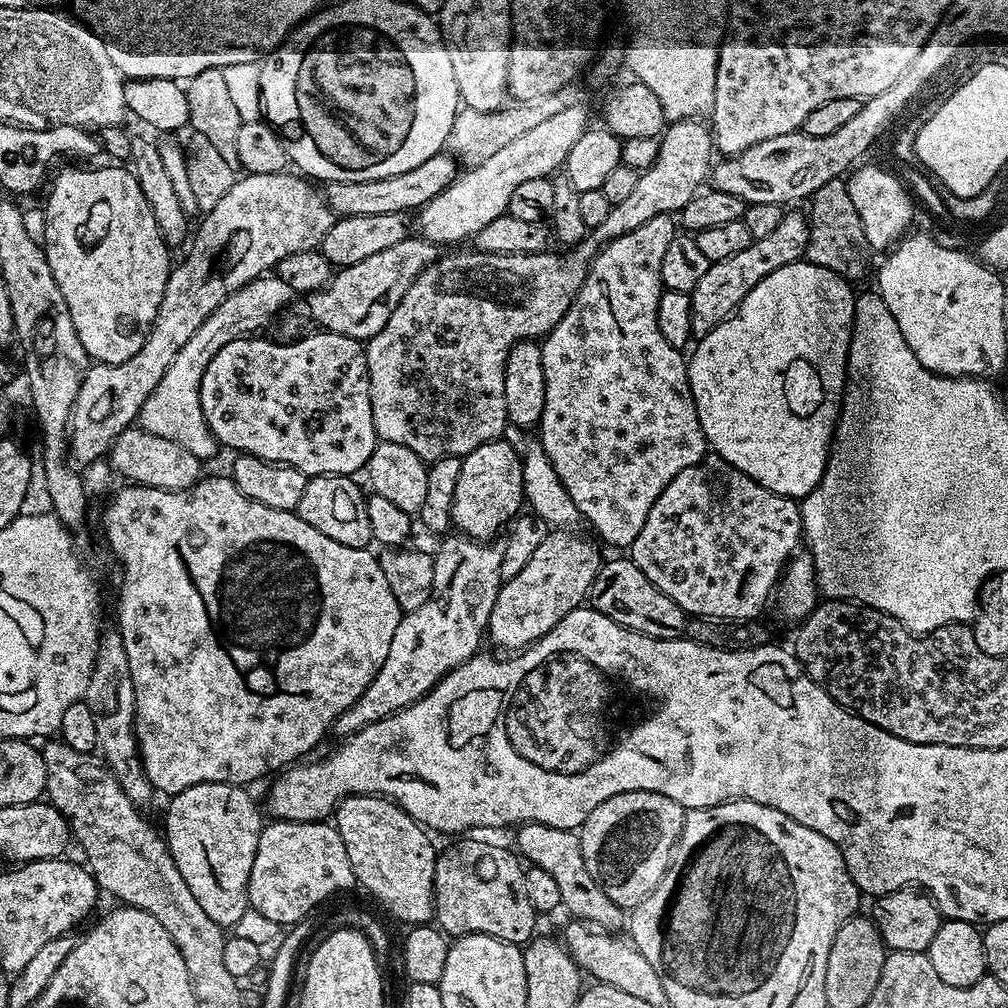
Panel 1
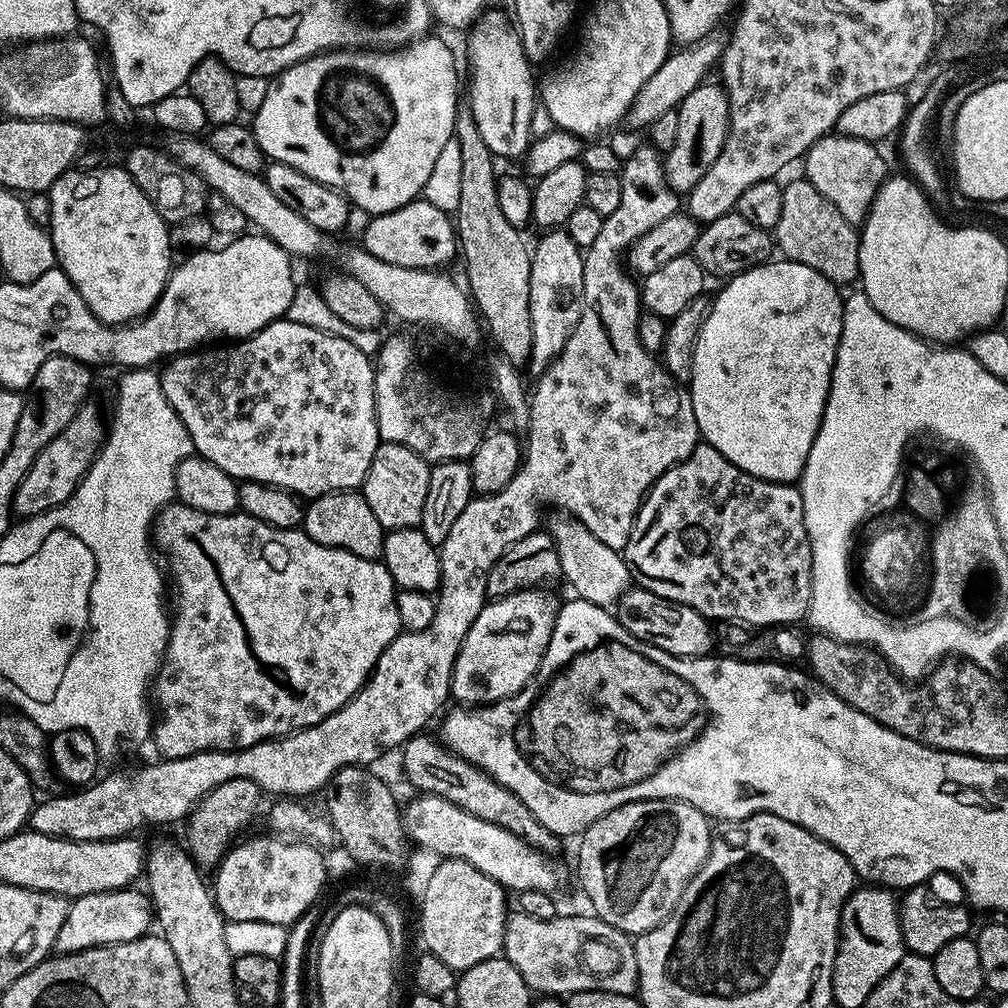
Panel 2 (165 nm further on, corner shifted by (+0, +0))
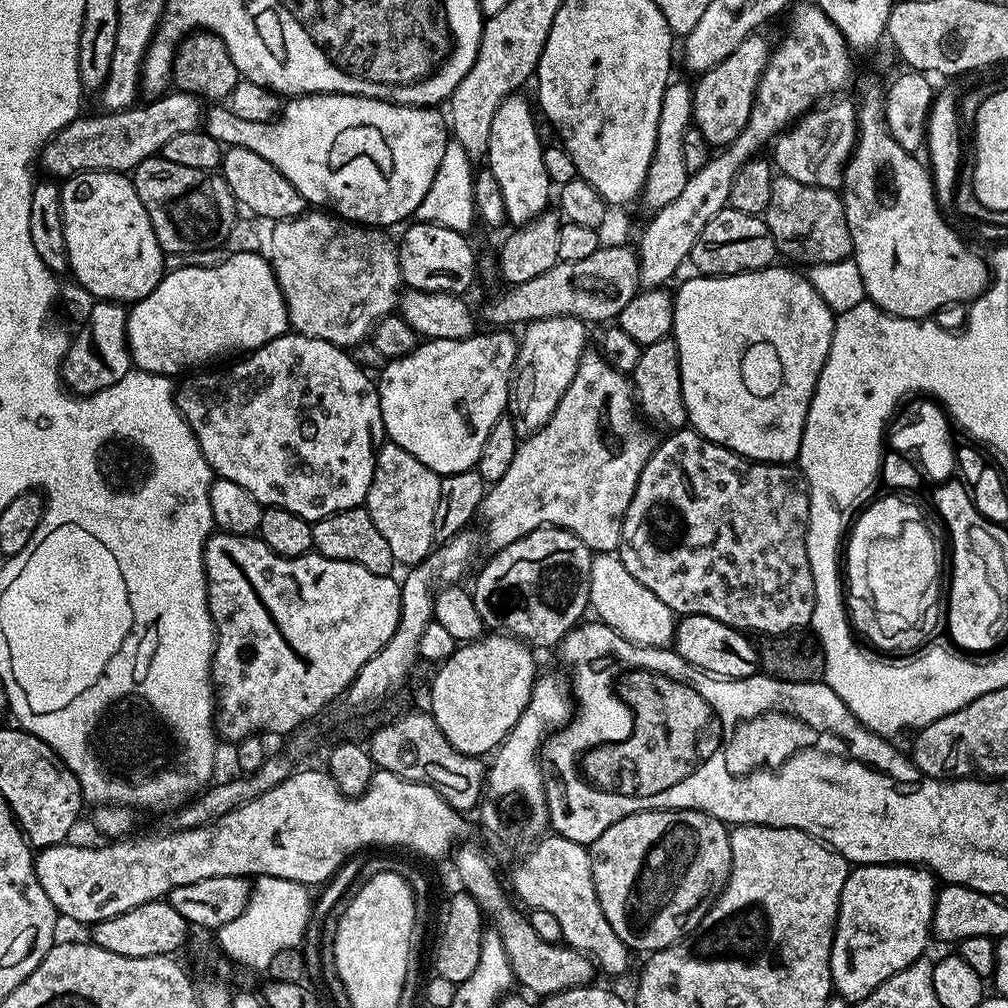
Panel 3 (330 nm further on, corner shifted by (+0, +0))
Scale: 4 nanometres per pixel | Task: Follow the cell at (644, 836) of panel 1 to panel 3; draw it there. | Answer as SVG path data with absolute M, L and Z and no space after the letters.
M669 808L667 810L653 810L651 812L635 812L610 826L593 844L587 845L590 858L590 874L594 878L594 890L598 894L598 902L602 906L602 914L606 914L606 922L610 922L610 930L618 934L618 938L633 953L644 952L651 954L668 948L671 944L677 944L689 934L696 931L696 927L702 922L702 918L711 910L713 904L720 897L720 891L726 886L728 875L732 869L732 855L730 854L730 832L724 821L715 820L713 816L707 816L705 812L696 812L693 808Z

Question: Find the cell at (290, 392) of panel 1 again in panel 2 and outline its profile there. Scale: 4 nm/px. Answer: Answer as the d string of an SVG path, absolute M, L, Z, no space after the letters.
M286 318L275 320L268 324L261 332L252 336L245 336L239 342L227 345L228 349L216 346L213 352L208 350L193 350L184 353L183 356L171 357L163 365L164 372L159 373L162 394L166 394L166 402L174 406L178 418L186 426L186 430L192 439L192 447L195 455L205 456L218 470L226 470L238 482L249 484L269 484L275 488L283 488L285 492L291 492L297 497L315 498L331 492L347 492L356 490L363 485L366 474L370 470L370 462L374 454L381 446L380 431L376 421L376 403L374 402L374 390L376 389L376 370L373 361L358 346L346 342L346 338L338 338L326 334L322 330L310 330L310 326L298 326L298 322L290 322Z

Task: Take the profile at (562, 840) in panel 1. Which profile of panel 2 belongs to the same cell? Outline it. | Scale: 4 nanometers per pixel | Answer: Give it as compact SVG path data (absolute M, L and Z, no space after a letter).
M428 734L412 736L402 746L404 752L404 776L420 794L441 796L454 806L474 814L474 818L482 818L482 822L494 822L494 826L502 826L510 830L522 842L534 846L539 852L556 854L562 844L561 837L555 836L534 814L530 814L530 806L522 802L506 786L502 786L493 776L486 774L478 766L466 762L457 752L444 747L439 739L431 740Z

